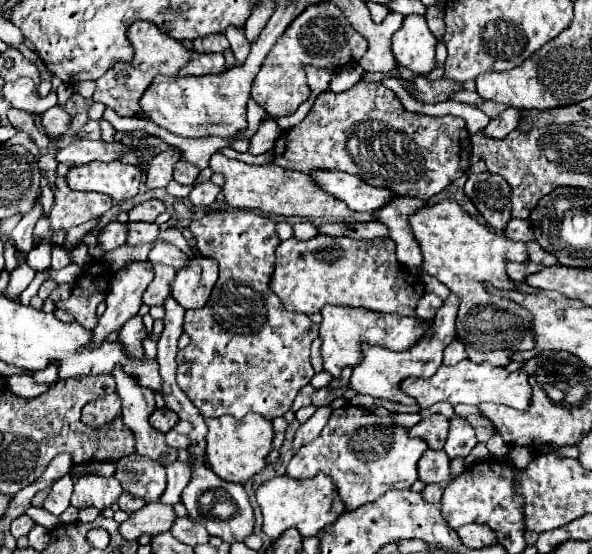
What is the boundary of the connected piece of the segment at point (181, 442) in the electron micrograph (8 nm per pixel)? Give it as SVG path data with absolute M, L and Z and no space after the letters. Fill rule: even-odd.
M168 431L166 433L166 443L174 449L186 449L190 445L190 439L188 439L188 435L178 435L176 431Z

